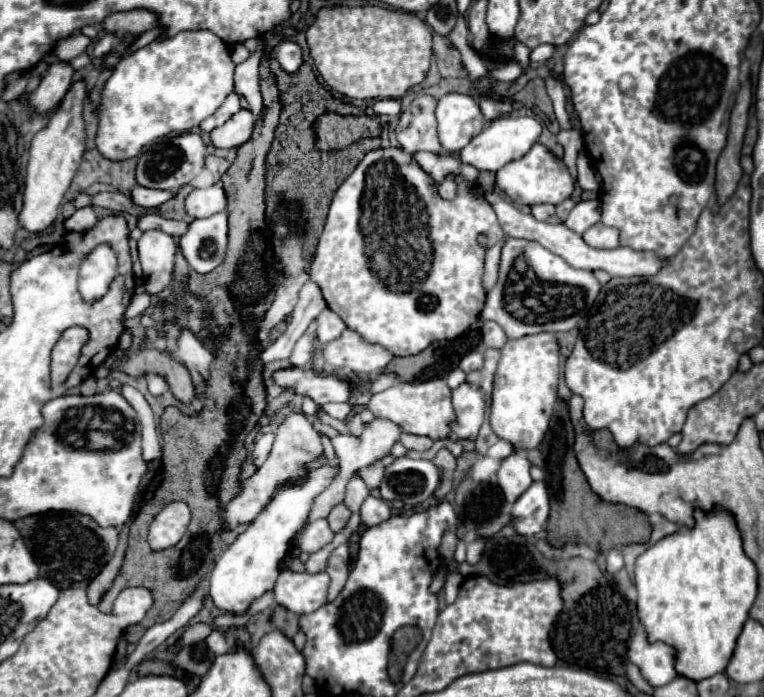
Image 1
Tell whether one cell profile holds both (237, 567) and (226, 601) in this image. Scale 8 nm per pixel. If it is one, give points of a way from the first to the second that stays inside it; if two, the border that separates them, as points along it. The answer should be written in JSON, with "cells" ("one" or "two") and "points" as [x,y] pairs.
{"cells":"one","points":[[237,584]]}

